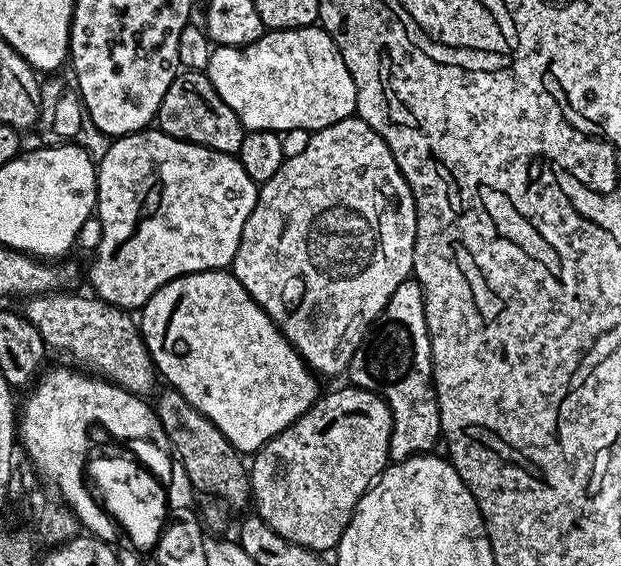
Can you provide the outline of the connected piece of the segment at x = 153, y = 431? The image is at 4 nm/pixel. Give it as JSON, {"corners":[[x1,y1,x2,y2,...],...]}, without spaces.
{"corners":[[68,367,46,371,28,389,29,397,19,408,19,444,25,447,30,462,50,480,48,483,57,495,77,515,78,525,98,540,112,541,115,521,95,495,88,477,90,462,97,458,99,450,112,449,109,447,113,440,134,440,153,452,156,448,168,449,169,439,154,405,145,401,148,399,100,375]]}

